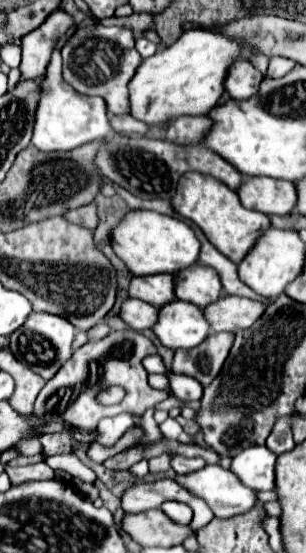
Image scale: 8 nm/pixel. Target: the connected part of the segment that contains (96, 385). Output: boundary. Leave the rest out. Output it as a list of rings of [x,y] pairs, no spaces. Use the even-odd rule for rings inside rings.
[[[133,329],[111,331],[107,337],[99,341],[87,341],[71,355],[65,367],[61,367],[61,371],[57,371],[57,375],[45,383],[35,403],[35,415],[41,417],[43,421],[65,421],[73,427],[85,427],[85,429],[93,429],[101,419],[119,415],[123,411],[137,413],[137,421],[139,421],[145,409],[155,407],[157,403],[167,399],[165,391],[157,391],[149,387],[147,371],[141,365],[141,361],[147,355],[155,355],[155,353],[157,353],[155,345],[145,335]],[[109,385],[125,387],[127,395],[121,403],[113,407],[103,407],[95,401],[95,395]]]

